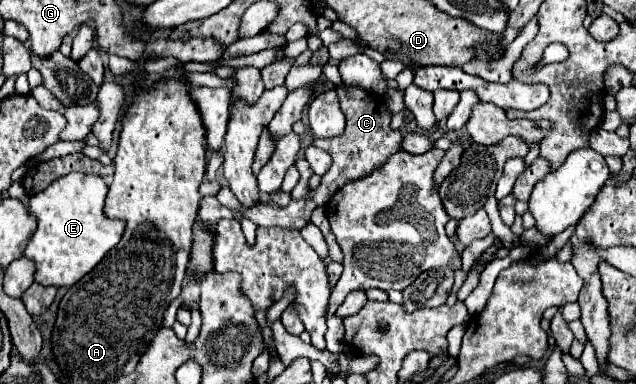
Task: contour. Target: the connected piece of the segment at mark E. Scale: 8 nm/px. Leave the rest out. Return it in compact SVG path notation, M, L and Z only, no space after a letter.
M72 172L46 190L30 196L30 210L38 218L38 228L32 234L24 256L36 262L36 282L44 286L72 286L86 276L122 238L122 220L104 216L104 198L108 186L96 174Z

